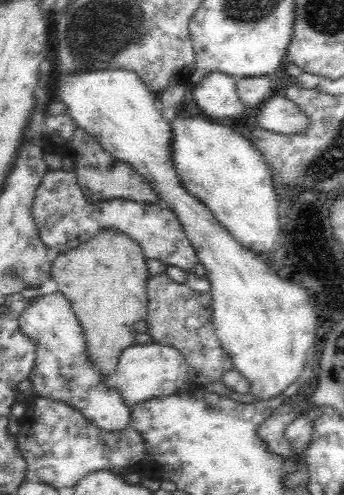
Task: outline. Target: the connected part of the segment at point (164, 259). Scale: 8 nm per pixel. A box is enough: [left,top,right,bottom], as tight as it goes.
[32,171,199,272]

